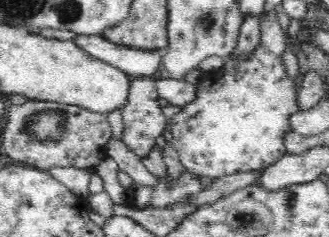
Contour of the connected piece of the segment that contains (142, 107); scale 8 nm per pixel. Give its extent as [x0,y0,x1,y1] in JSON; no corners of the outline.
[120,77,167,160]

